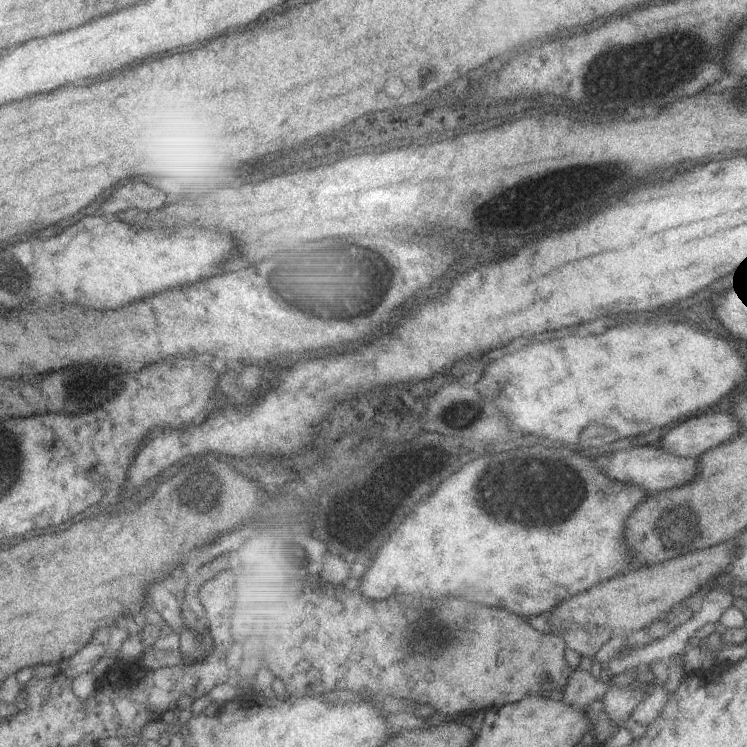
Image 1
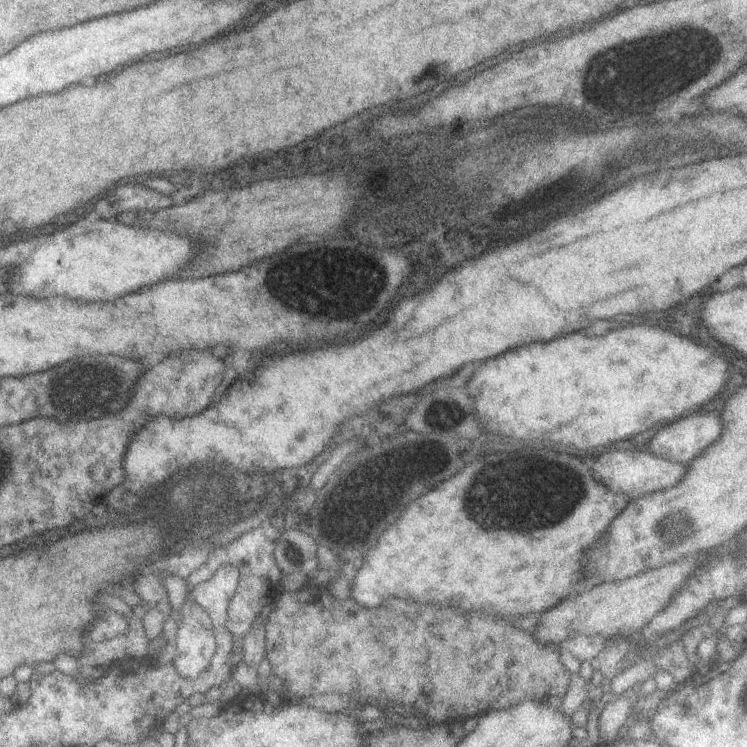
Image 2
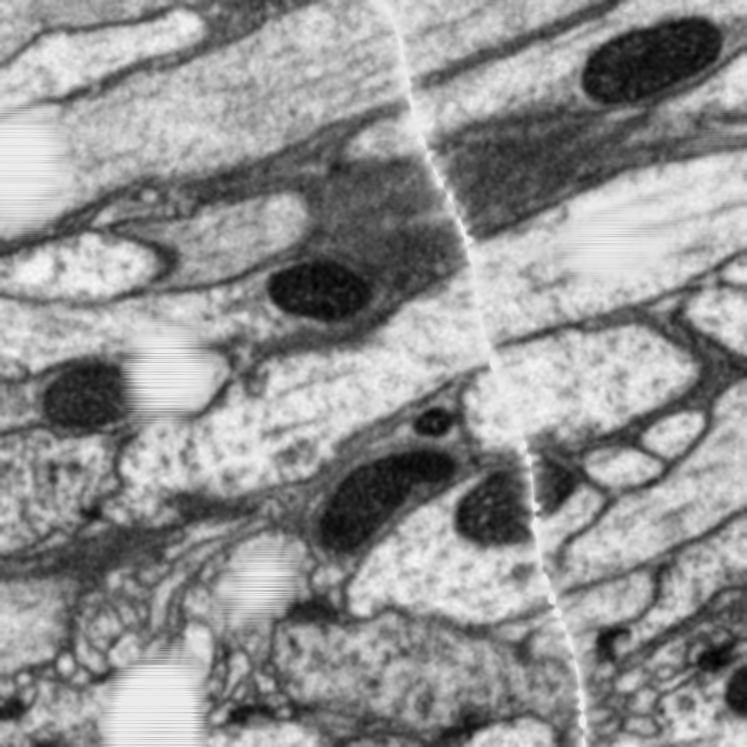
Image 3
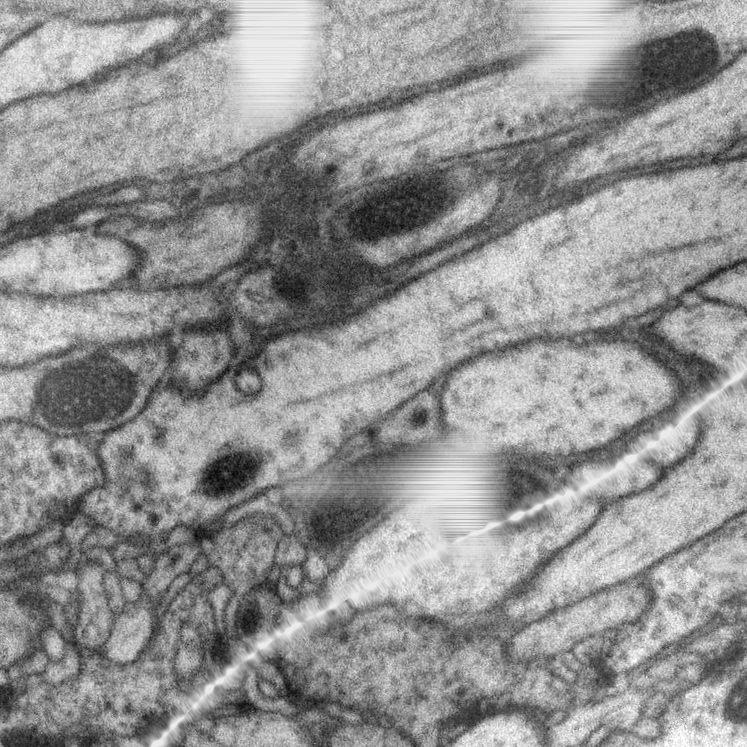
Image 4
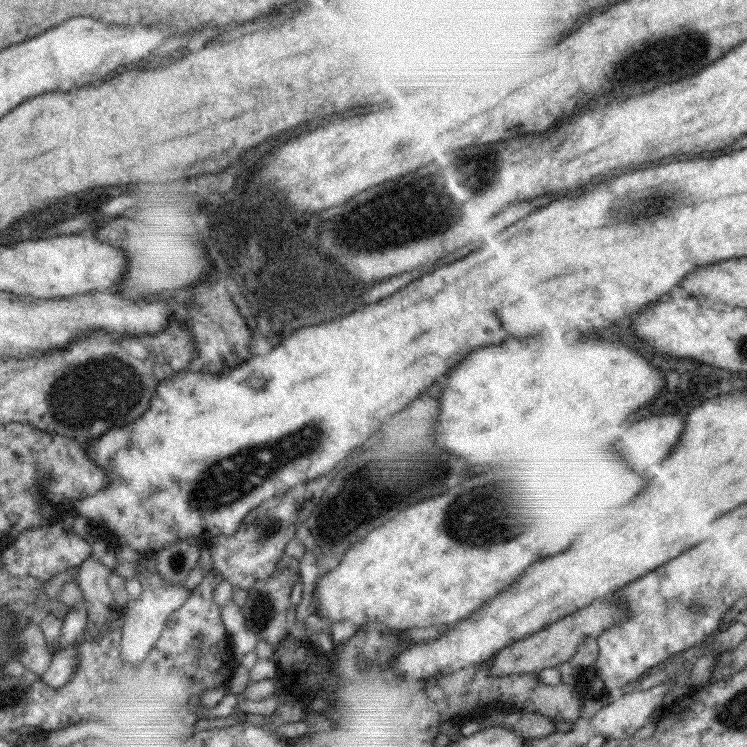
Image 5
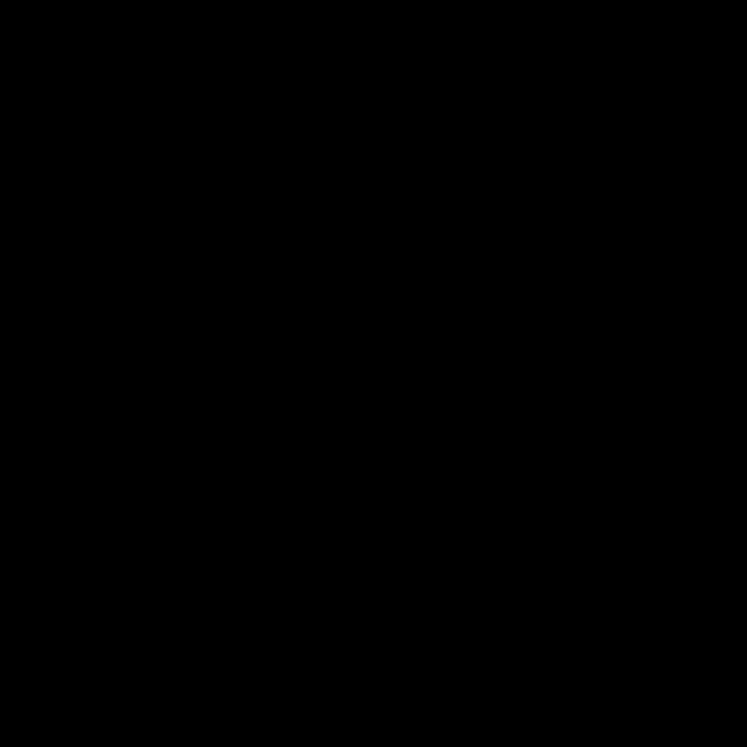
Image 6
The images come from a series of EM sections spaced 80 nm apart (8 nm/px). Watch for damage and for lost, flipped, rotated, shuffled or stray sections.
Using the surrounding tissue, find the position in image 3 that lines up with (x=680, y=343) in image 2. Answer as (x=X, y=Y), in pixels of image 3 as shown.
(x=678, y=335)

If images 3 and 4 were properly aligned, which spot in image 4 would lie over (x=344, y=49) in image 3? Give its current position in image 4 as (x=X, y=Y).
(x=337, y=44)

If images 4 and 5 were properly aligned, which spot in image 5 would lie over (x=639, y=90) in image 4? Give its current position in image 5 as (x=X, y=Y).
(x=640, y=82)

